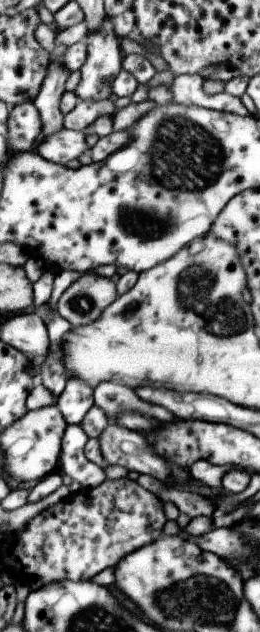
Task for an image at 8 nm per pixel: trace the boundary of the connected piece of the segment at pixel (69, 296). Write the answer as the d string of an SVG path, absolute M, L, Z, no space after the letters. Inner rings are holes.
M86 271L63 290L56 310L72 328L77 328L91 324L117 297L115 285L109 278Z

